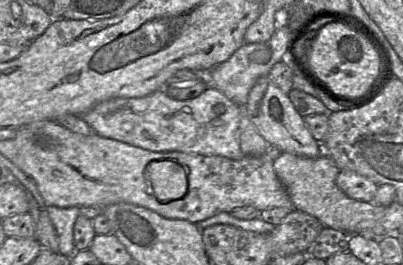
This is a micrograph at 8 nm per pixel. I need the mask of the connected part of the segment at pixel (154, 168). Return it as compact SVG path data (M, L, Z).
M171 160L153 161L148 164L153 195L162 203L182 198L187 192L184 169Z

